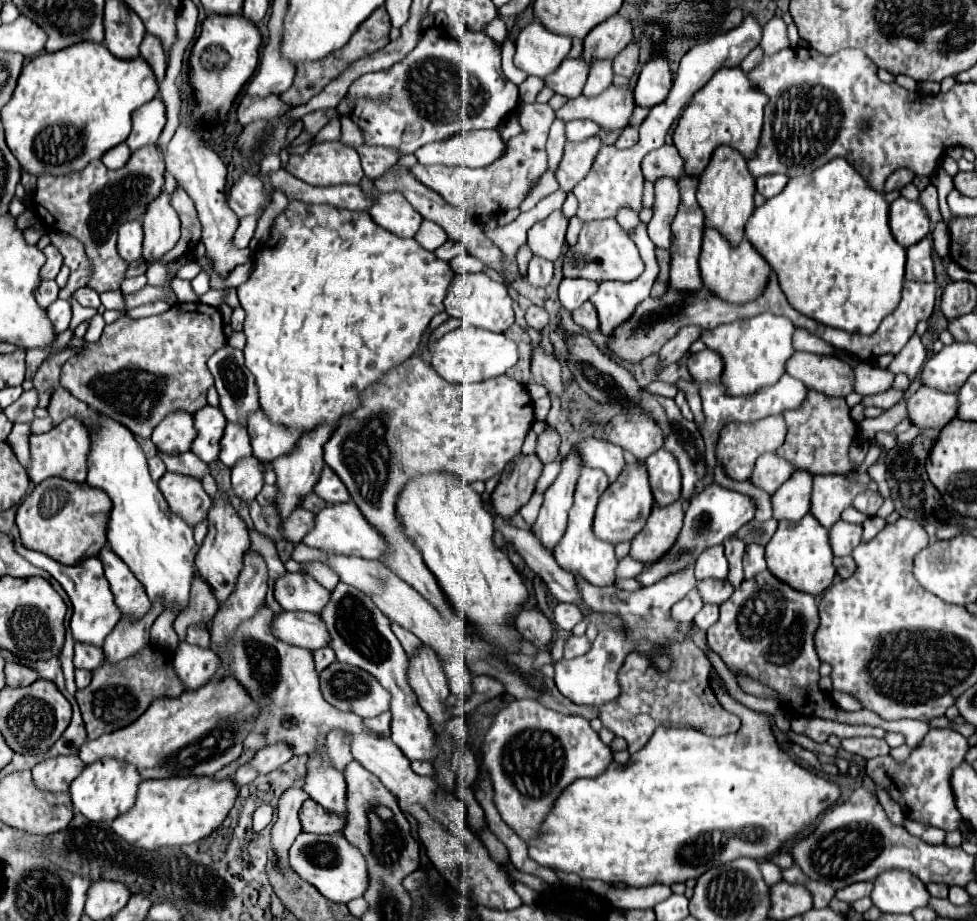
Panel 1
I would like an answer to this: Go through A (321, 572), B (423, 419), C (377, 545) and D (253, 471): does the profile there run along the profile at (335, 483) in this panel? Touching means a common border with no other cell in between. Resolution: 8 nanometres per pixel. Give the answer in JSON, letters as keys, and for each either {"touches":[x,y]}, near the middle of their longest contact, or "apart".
{"A":"apart","B":{"touches":[340,479]},"C":{"touches":[340,502]},"D":"apart"}

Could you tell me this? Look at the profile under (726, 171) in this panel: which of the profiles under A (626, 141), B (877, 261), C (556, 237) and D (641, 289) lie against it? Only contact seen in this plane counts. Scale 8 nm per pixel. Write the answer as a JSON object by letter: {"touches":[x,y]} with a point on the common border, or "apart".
{"A":"apart","B":{"touches":[747,222]},"C":"apart","D":"apart"}

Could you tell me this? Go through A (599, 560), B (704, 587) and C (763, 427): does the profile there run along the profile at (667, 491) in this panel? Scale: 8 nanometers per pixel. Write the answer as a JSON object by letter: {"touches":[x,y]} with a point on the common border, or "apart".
{"A":"apart","B":"apart","C":"apart"}

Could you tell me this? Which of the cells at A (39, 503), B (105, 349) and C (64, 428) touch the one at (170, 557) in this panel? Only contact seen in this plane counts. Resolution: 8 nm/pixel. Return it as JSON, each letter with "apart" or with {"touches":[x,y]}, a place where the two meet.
{"A":{"touches":[111,506]},"B":{"touches":[119,423]},"C":{"touches":[88,453]}}

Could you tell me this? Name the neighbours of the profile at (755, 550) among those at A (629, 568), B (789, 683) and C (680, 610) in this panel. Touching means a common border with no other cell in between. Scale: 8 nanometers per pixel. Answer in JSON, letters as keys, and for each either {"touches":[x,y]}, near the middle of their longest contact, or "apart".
{"A":"apart","B":{"touches":[755,574]},"C":"apart"}

